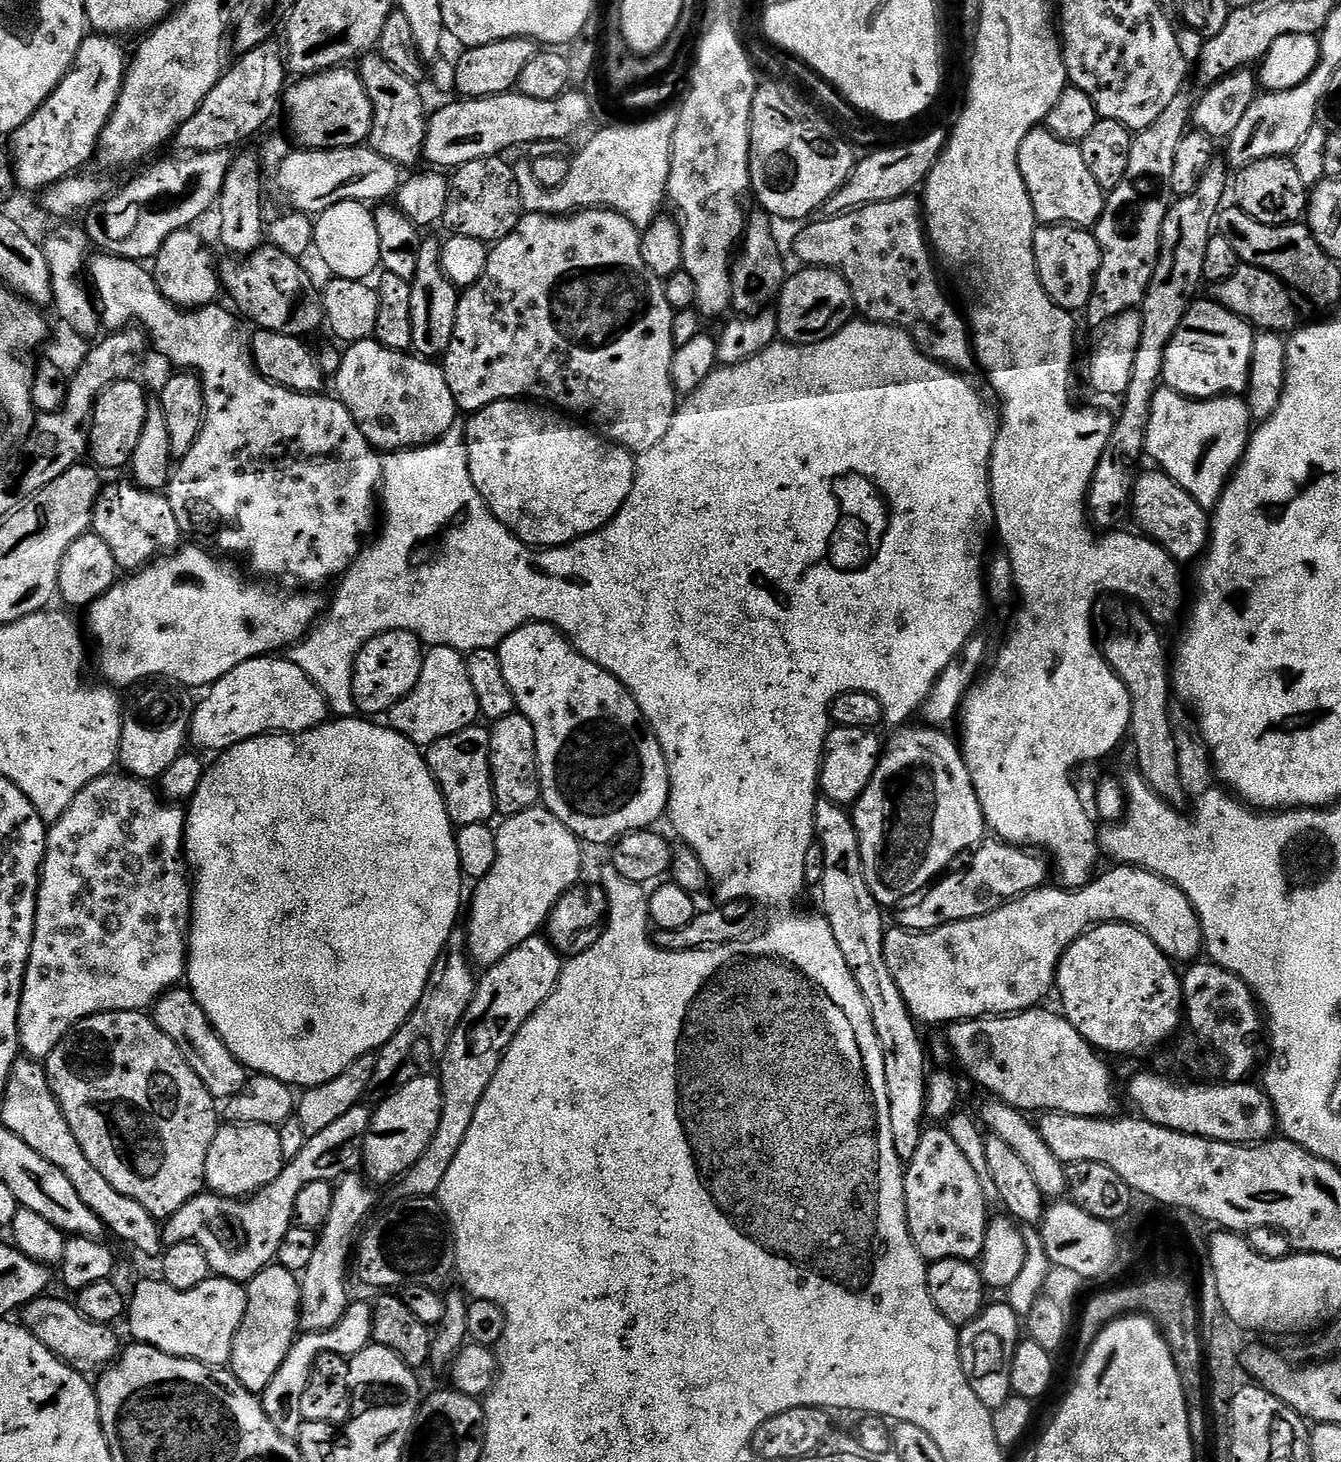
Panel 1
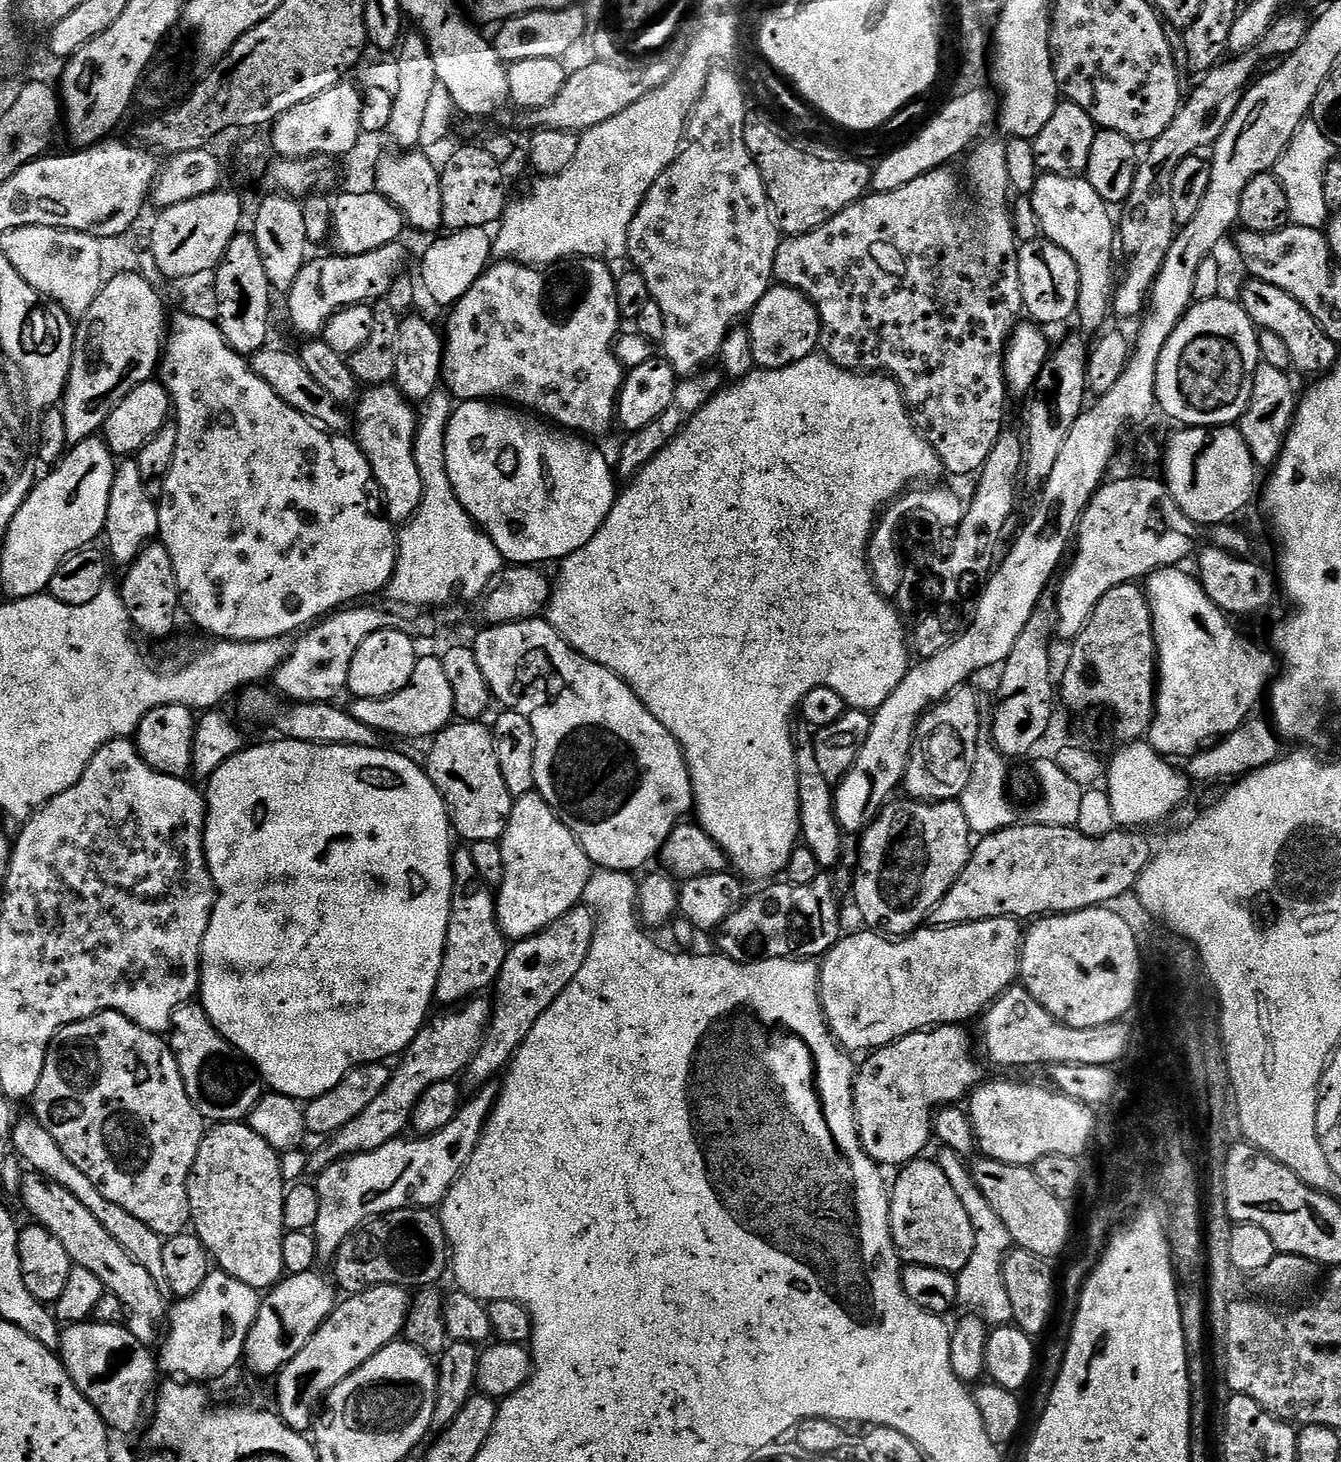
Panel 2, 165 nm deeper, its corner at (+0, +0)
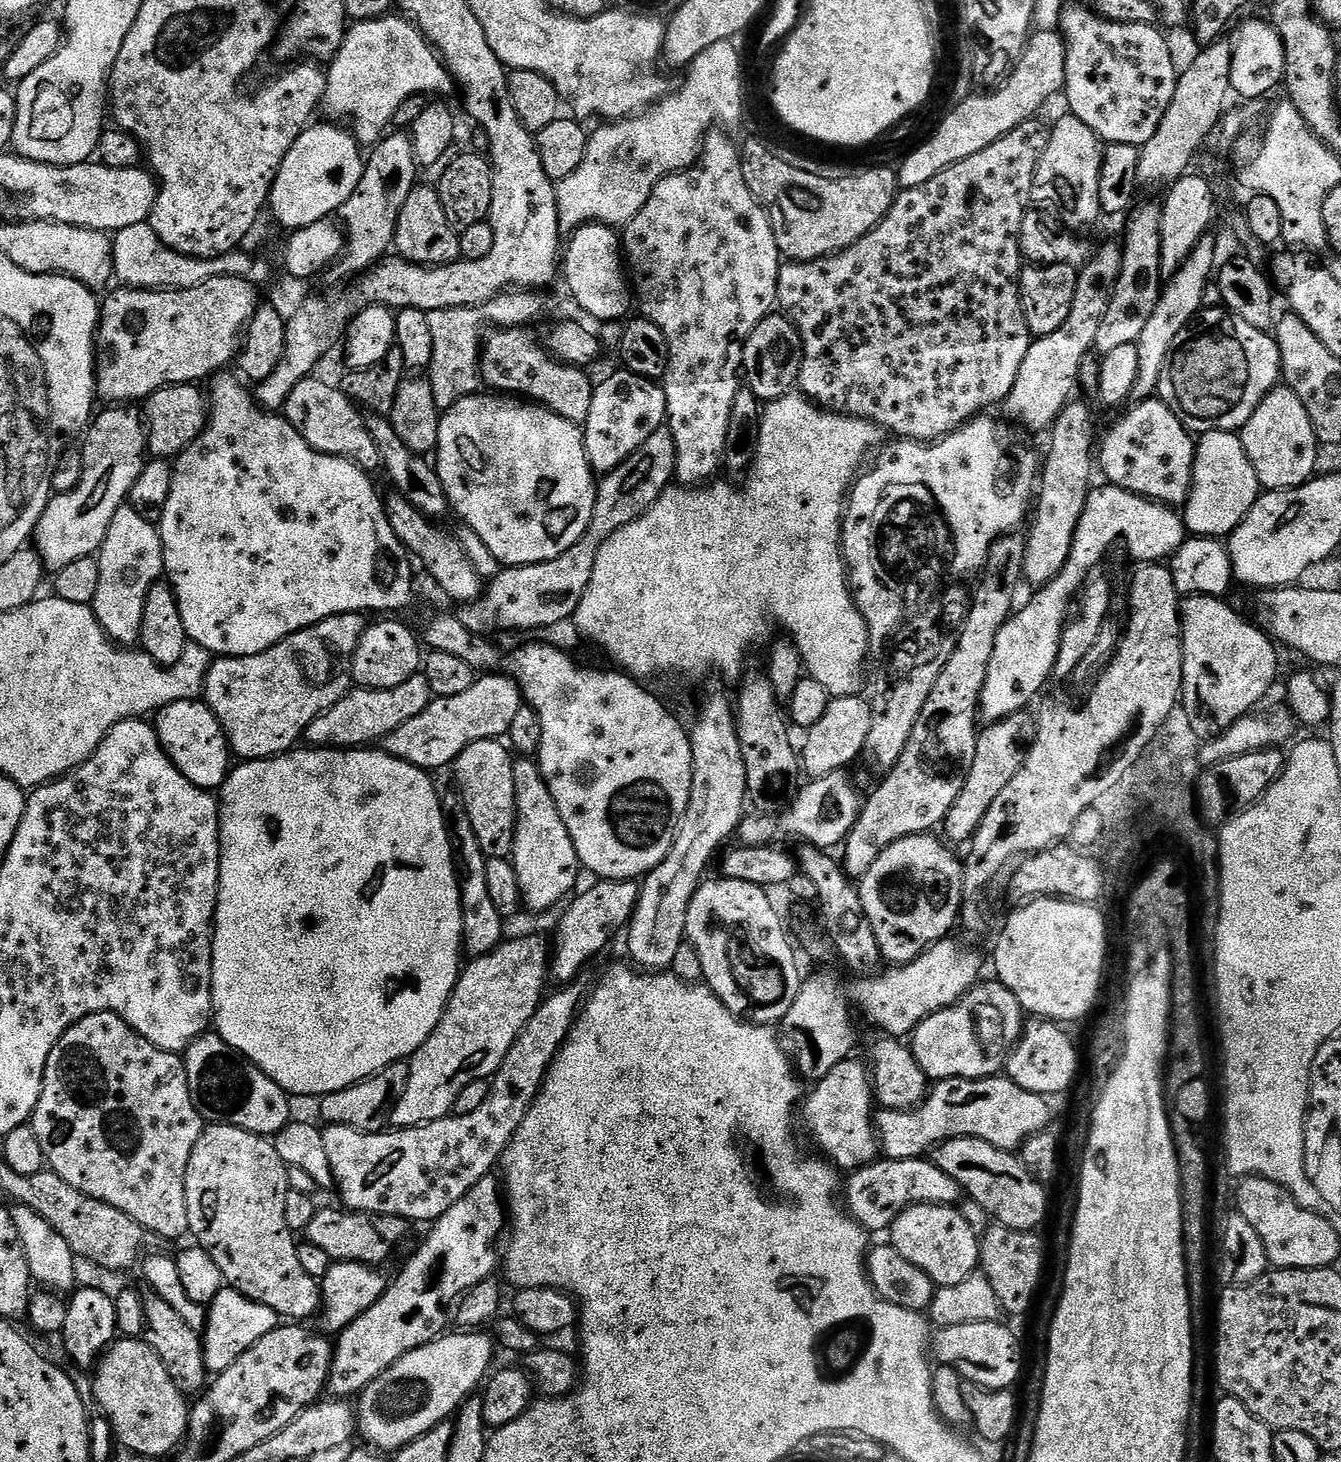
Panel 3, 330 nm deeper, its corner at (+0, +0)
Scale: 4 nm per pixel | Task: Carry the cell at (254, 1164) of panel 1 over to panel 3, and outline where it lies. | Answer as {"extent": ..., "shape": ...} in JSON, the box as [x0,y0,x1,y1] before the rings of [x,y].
{"extent":[184,1123,322,1322],"shape":[[[209,1123],[204,1131],[200,1133],[198,1142],[190,1154],[190,1162],[186,1166],[186,1182],[184,1185],[186,1186],[186,1206],[188,1207],[188,1231],[193,1237],[196,1235],[195,1243],[204,1248],[210,1254],[210,1258],[214,1258],[214,1262],[218,1262],[218,1270],[222,1270],[225,1281],[236,1291],[241,1292],[243,1296],[248,1296],[262,1306],[270,1306],[270,1310],[274,1310],[277,1317],[284,1319],[285,1316],[288,1319],[285,1321],[308,1322],[304,1320],[310,1319],[312,1315],[313,1319],[321,1311],[322,1297],[320,1284],[313,1276],[306,1274],[306,1270],[302,1267],[302,1262],[298,1258],[297,1237],[290,1230],[290,1226],[286,1226],[286,1194],[290,1190],[287,1180],[288,1169],[288,1165],[282,1162],[282,1158],[278,1158],[278,1150],[269,1137],[250,1134],[238,1126]]]}

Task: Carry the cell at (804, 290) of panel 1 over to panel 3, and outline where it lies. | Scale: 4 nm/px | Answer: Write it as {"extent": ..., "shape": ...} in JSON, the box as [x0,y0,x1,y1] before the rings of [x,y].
{"extent":[743,314,804,402],"shape":[[[783,314],[768,316],[744,343],[743,383],[750,390],[754,390],[754,394],[762,402],[771,402],[787,396],[797,387],[803,357],[804,343],[791,319]]]}

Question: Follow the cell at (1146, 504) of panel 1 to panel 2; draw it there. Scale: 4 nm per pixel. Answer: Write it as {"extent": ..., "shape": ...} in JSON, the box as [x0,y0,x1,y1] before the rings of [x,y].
{"extent":[1198,546,1278,617],"shape":[[[1215,546],[1201,547],[1198,552],[1200,556],[1200,572],[1198,579],[1206,590],[1210,602],[1218,606],[1229,617],[1236,616],[1256,616],[1259,612],[1264,612],[1276,600],[1278,596],[1278,580],[1272,576],[1260,564],[1255,564],[1252,558],[1241,558],[1235,556],[1233,552],[1227,552]]]}

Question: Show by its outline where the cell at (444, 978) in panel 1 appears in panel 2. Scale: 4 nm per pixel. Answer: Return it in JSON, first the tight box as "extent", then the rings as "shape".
{"extent":[436,846,510,1006],"shape":[[[460,846],[452,854],[452,913],[446,930],[446,946],[442,958],[442,970],[438,970],[436,983],[437,1005],[459,1006],[465,1000],[473,999],[483,988],[491,989],[502,970],[502,962],[506,962],[506,954],[510,941],[500,928],[496,917],[496,897],[493,889],[478,874],[478,866],[474,866],[471,847]]]}

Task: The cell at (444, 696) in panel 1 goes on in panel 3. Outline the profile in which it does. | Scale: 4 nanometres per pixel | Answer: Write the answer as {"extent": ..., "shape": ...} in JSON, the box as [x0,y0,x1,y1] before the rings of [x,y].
{"extent":[303,674,434,750],"shape":[[[422,674],[406,678],[402,686],[393,688],[362,688],[353,687],[330,710],[318,714],[314,722],[304,732],[303,739],[309,745],[318,748],[342,748],[356,750],[361,746],[372,746],[375,742],[383,741],[385,736],[398,730],[402,722],[410,722],[434,699],[430,690],[430,682]]]}

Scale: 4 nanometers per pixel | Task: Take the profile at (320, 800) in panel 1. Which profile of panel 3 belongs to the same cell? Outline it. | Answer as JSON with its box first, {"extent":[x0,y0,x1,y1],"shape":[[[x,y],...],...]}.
{"extent":[212,746,464,1098],"shape":[[[300,746],[291,752],[283,752],[280,756],[271,756],[265,760],[245,760],[237,763],[229,771],[224,784],[218,790],[220,805],[220,889],[216,899],[216,919],[212,930],[212,1010],[214,1013],[215,1031],[229,1044],[235,1052],[240,1053],[245,1060],[257,1064],[289,1097],[313,1096],[319,1098],[334,1090],[342,1090],[346,1086],[354,1086],[358,1081],[375,1076],[383,1068],[391,1064],[407,1061],[434,1034],[434,1026],[442,1018],[448,1000],[456,985],[456,979],[462,971],[462,945],[464,931],[462,930],[462,906],[460,905],[460,882],[456,879],[454,853],[448,841],[448,831],[444,825],[444,815],[440,809],[441,793],[436,792],[432,785],[433,777],[418,766],[410,766],[410,762],[402,762],[389,756],[383,750],[345,750],[342,748],[318,748],[315,746]]]}

